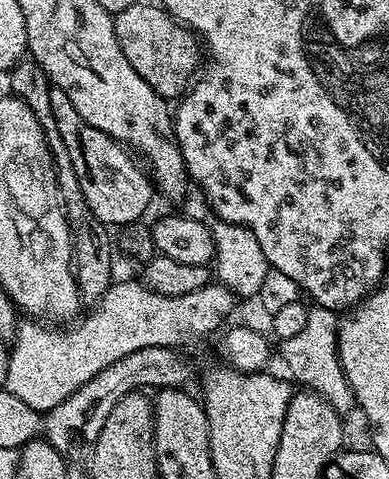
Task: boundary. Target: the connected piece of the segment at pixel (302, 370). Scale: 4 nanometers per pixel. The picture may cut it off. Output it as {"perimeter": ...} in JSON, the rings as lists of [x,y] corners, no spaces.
{"perimeter":[[[311,308],[308,323],[304,323],[302,330],[292,335],[292,339],[281,342],[280,348],[282,348],[282,361],[286,364],[287,371],[291,373],[289,376],[295,382],[298,380],[303,390],[319,393],[333,409],[345,411],[349,405],[355,404],[355,400],[338,358],[339,320],[339,314],[333,309]]]}

